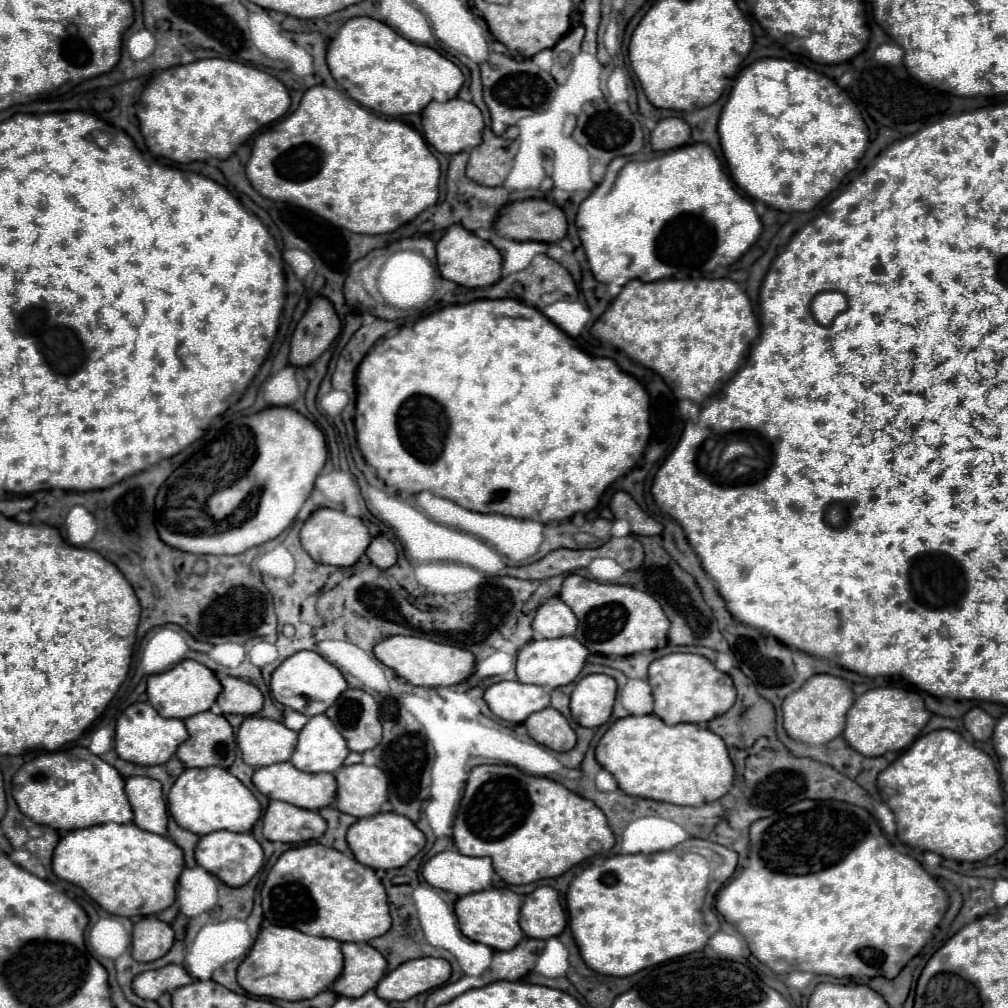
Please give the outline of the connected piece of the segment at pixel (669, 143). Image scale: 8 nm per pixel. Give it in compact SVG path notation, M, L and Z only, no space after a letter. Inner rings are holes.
M665 118L651 132L653 150L673 150L691 142L691 128L681 118Z

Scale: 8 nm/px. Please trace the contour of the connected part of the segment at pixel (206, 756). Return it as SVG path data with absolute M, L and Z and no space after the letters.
M211 710L189 716L183 720L189 738L177 748L177 758L187 768L219 766L229 768L235 760L235 736L225 716L217 716Z

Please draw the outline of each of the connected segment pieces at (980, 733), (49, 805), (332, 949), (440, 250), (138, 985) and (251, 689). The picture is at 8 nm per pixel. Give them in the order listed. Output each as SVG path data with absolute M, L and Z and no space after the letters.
M971 708L965 716L963 716L965 728L967 732L975 738L975 740L989 740L993 734L993 728L997 724L995 718L991 718L983 708Z
M73 746L67 750L59 750L59 752L45 752L33 760L25 762L11 780L11 794L13 794L19 810L33 822L51 826L55 830L75 830L75 828L87 828L87 826L105 824L105 822L117 822L117 824L131 822L133 810L129 806L123 786L125 786L123 776L111 764L107 764L99 756L91 754L89 748Z
M265 924L247 954L237 968L239 986L253 994L279 1000L305 1000L331 988L333 980L341 974L341 942L333 938L319 938L303 934L289 926Z
M461 224L449 226L441 240L437 242L437 264L443 278L461 284L465 288L483 288L491 286L501 278L501 254L493 244L475 236L473 232L465 230Z
M169 964L159 970L149 970L149 972L137 974L133 980L135 980L133 992L145 1000L157 1000L163 992L169 992L169 990L175 990L175 988L181 988L181 986L193 982L193 978L187 974L187 970L177 964Z
M219 674L223 692L217 696L217 704L225 714L253 716L263 708L263 694L257 686L243 678Z

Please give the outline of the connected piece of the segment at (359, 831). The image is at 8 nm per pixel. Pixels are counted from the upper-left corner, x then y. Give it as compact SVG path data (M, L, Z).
M379 812L375 816L359 818L355 824L351 824L347 832L347 844L361 864L373 870L391 870L405 866L417 852L421 852L425 846L425 836L409 818L395 812Z

